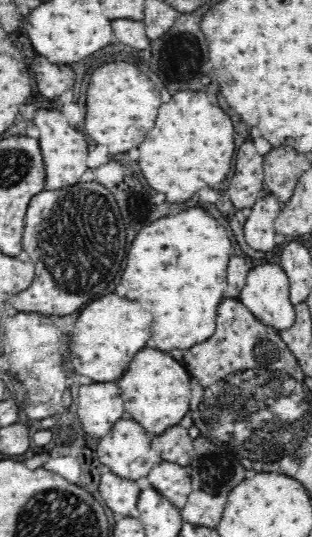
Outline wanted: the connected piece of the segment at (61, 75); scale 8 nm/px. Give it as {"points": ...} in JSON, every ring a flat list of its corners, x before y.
{"points":[[42,55,34,57,34,61,30,65,30,71,34,73,34,79,38,83,40,93,44,97,48,97,48,99,54,99,54,97,62,95,76,81,72,77,72,71,66,65,54,65,46,57,42,57]]}

